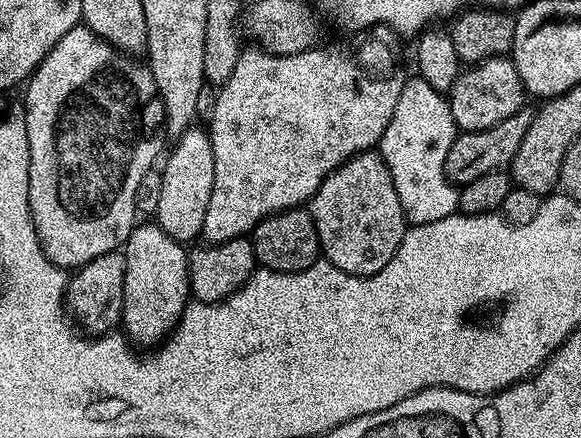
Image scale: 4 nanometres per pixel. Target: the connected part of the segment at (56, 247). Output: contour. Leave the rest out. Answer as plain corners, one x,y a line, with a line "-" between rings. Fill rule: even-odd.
81,25
70,29
70,33
66,33
66,37
62,37
62,41
58,41
58,45
54,45
54,49
50,49
48,56
32,72
23,88
23,91
25,91
22,114
26,125
26,137
30,145
28,204
46,257
50,257
50,261
59,267
79,269
84,264
94,261
94,257
102,257
102,253
121,250
124,242
130,237
132,228
137,226
136,194
138,193
138,181
142,181
142,177
146,177
148,170
157,166
158,160
161,158
160,139
156,134
162,131
164,127
164,106
157,101
158,96
152,70
148,67
147,62
140,60
139,63
136,59
139,58
130,57
129,52
119,51
117,47
110,45
105,39
94,34
91,29

